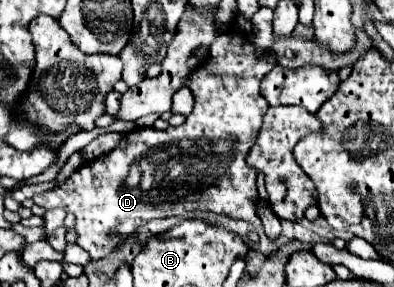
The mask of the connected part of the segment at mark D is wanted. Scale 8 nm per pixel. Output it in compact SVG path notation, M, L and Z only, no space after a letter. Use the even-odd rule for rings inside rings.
M239 32L219 34L209 48L209 56L191 72L191 82L187 88L193 92L193 112L187 116L185 124L169 126L167 130L155 128L135 128L123 134L117 148L109 154L83 164L57 188L35 196L35 204L43 208L63 208L75 216L73 232L77 234L77 244L91 254L93 260L101 260L115 252L129 236L135 236L149 220L179 216L191 210L227 214L231 218L241 218L251 222L263 236L261 220L257 214L257 172L247 166L245 158L249 148L261 130L263 114L269 104L259 94L261 78L275 66L275 54L257 58L253 44Z

